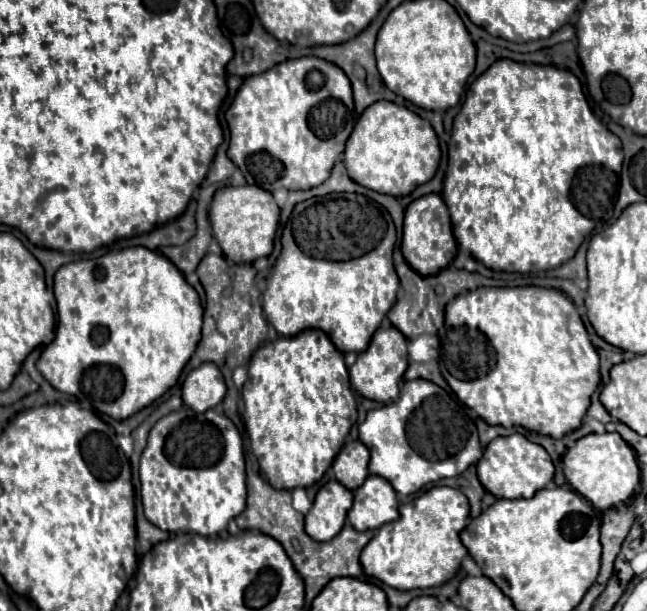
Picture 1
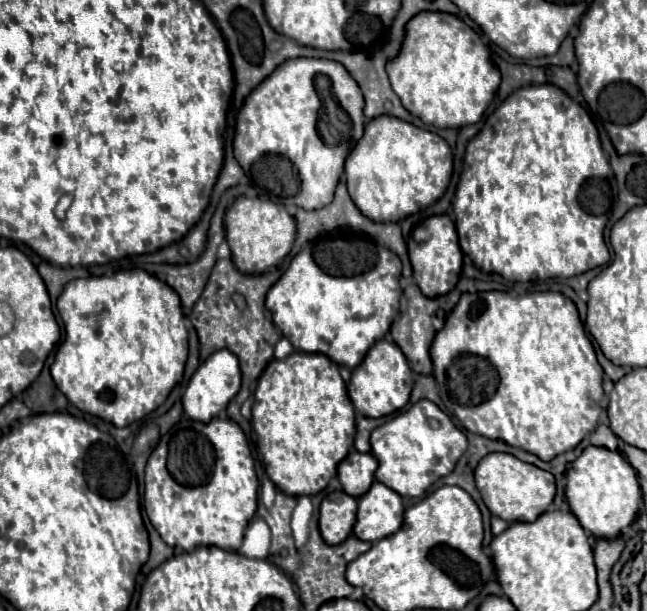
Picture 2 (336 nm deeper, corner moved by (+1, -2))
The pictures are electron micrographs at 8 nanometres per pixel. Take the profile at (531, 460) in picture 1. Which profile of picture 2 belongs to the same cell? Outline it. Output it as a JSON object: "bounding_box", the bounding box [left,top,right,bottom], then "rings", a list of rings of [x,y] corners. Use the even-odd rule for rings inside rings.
{"bounding_box":[476,453,554,523],"rings":[[[490,453],[490,457],[484,457],[476,469],[476,485],[490,513],[508,523],[532,523],[548,511],[554,501],[554,475],[508,453]]]}

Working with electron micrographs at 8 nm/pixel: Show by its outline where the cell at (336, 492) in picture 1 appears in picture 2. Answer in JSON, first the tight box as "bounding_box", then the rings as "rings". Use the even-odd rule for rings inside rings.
{"bounding_box":[320,491,356,545],"rings":[[[332,491],[324,497],[320,505],[320,533],[328,545],[340,545],[348,539],[354,527],[356,517],[356,499],[344,491]]]}

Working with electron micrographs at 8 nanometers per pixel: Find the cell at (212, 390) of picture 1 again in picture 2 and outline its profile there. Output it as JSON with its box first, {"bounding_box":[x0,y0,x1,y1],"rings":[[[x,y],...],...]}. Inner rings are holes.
{"bounding_box":[182,349,242,423],"rings":[[[220,349],[212,353],[204,363],[200,363],[196,373],[190,377],[190,383],[182,395],[184,413],[190,419],[202,421],[202,423],[214,419],[220,411],[228,407],[230,399],[240,391],[240,381],[242,381],[242,373],[240,373],[238,357],[234,357],[234,353],[230,353],[228,349]]]}

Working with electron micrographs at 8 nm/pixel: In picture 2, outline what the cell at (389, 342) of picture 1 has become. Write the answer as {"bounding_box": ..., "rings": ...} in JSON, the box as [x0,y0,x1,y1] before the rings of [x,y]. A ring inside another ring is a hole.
{"bounding_box":[348,339,412,417],"rings":[[[382,339],[370,347],[364,361],[352,371],[348,393],[358,413],[362,413],[364,417],[384,417],[400,411],[408,403],[412,383],[412,369],[402,349],[398,349],[396,343],[388,343]]]}

